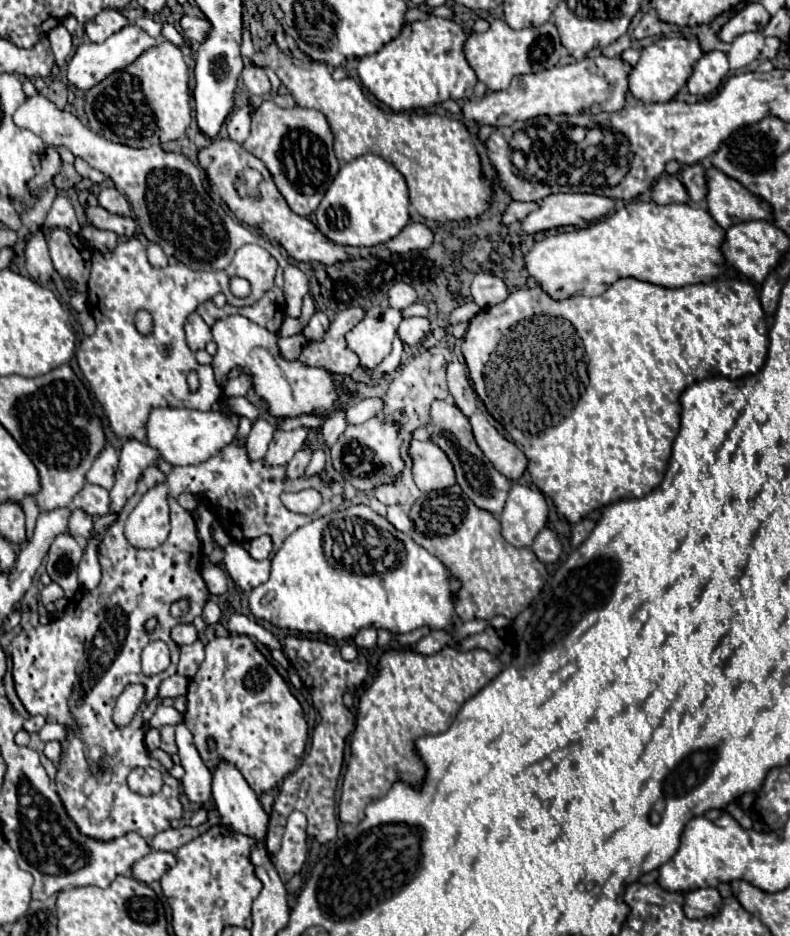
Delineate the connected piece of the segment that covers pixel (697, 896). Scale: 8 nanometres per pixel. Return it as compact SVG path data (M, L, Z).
M700 888L686 892L684 900L684 912L688 918L706 918L720 912L722 896L716 888Z

